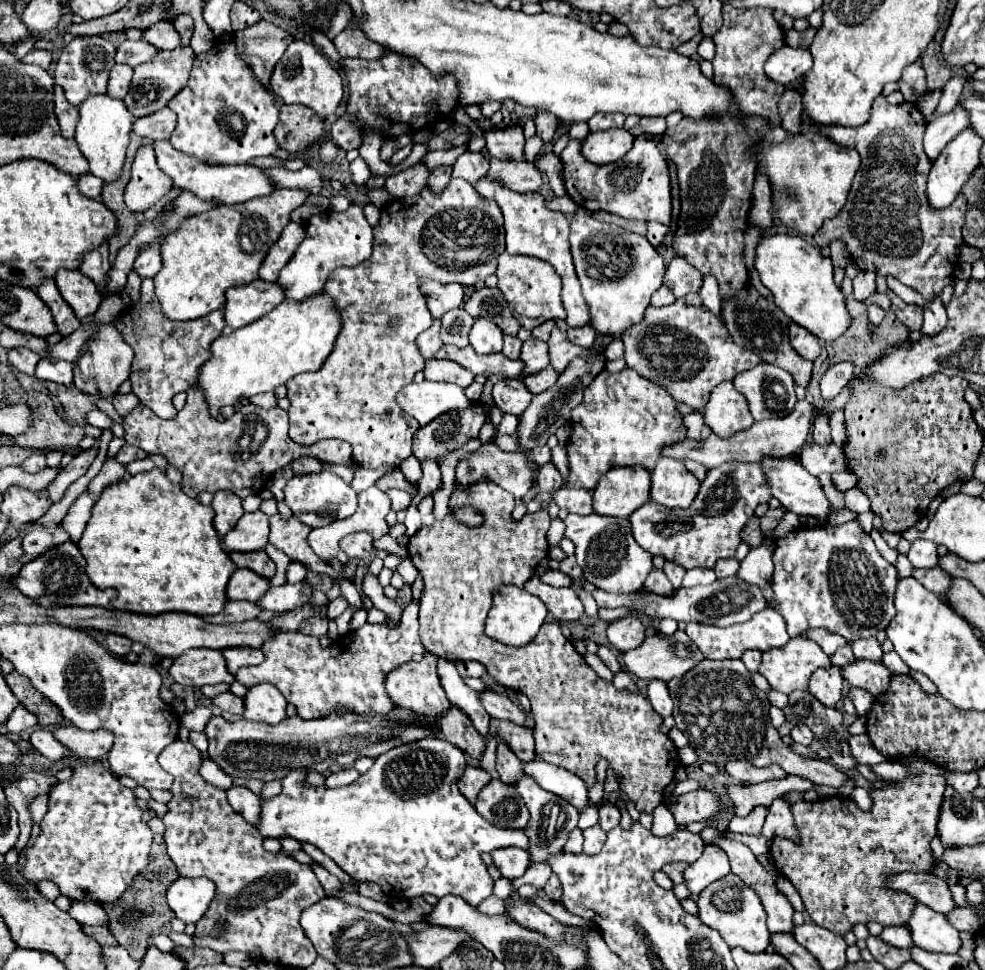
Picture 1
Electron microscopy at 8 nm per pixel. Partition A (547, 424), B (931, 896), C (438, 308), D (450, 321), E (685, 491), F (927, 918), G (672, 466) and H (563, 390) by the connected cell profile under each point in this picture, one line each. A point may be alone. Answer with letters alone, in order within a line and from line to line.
A H
B
C
D
E G
F

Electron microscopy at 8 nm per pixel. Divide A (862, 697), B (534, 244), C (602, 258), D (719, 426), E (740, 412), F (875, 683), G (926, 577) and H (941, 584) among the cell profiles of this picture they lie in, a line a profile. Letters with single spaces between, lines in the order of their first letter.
A
B
C
D E
F
G H

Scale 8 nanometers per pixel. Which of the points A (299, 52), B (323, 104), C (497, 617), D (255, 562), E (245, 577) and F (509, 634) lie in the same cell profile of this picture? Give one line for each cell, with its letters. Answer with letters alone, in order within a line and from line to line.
A B
C F
D
E

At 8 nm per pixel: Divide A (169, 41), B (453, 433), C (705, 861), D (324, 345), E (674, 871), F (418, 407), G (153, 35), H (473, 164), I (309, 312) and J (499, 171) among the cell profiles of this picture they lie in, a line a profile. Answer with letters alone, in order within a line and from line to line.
A G
B
C
D I
E
F
H
J

